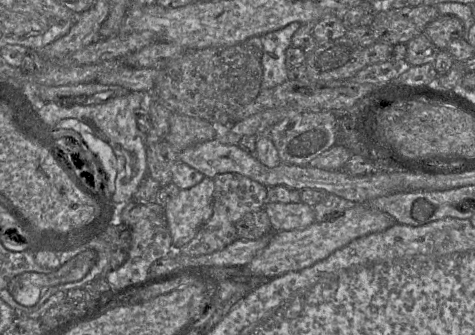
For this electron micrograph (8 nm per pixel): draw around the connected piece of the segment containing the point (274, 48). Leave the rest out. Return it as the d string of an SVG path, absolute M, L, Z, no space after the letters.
M293 22L282 29L261 36L263 45L261 89L271 89L288 80L286 51L292 45L292 37L301 25L299 22Z

